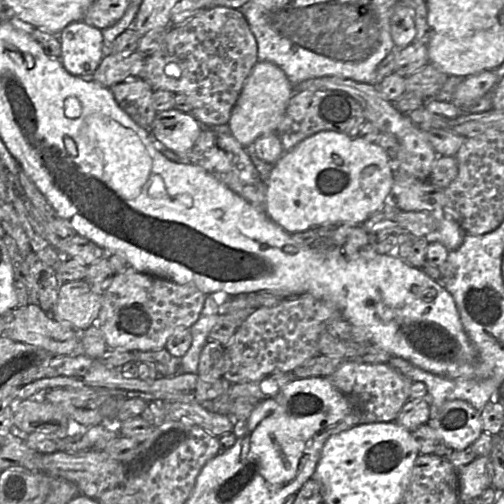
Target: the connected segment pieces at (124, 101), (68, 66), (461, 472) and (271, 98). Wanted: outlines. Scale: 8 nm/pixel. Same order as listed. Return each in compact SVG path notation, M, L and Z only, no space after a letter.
M129 79L109 89L119 107L137 125L150 133L156 116L151 86L143 79Z
M81 20L69 23L58 36L61 44L60 61L66 71L78 77L92 75L105 55L102 30Z
M480 456L458 469L459 501L461 503L480 497L488 487L485 468L487 460L487 456Z
M258 61L244 83L242 91L231 112L228 122L230 133L244 148L252 147L254 141L262 135L276 133L289 100L296 93L284 71L271 62Z

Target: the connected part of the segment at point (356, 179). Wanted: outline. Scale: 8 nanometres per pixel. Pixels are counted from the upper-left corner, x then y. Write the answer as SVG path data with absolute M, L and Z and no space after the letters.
M322 131L316 133L301 141L293 149L284 152L282 156L273 164L268 179L265 182L265 211L267 217L278 224L288 233L301 232L306 230L315 230L322 223L334 223L341 225L360 225L362 221L370 214L377 212L384 204L388 194L391 193L393 185L392 160L386 152L376 143L370 143L358 136L348 136L344 133L334 131Z

